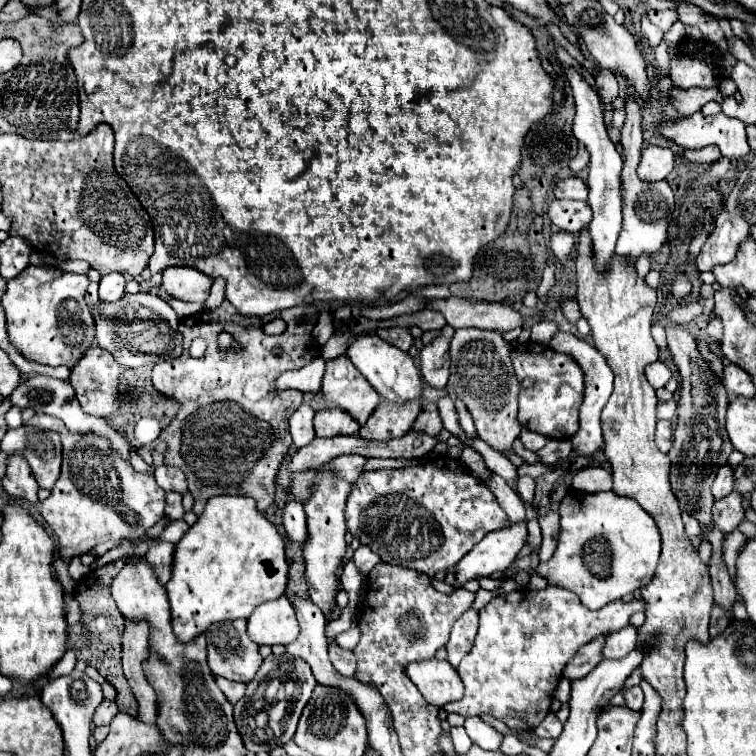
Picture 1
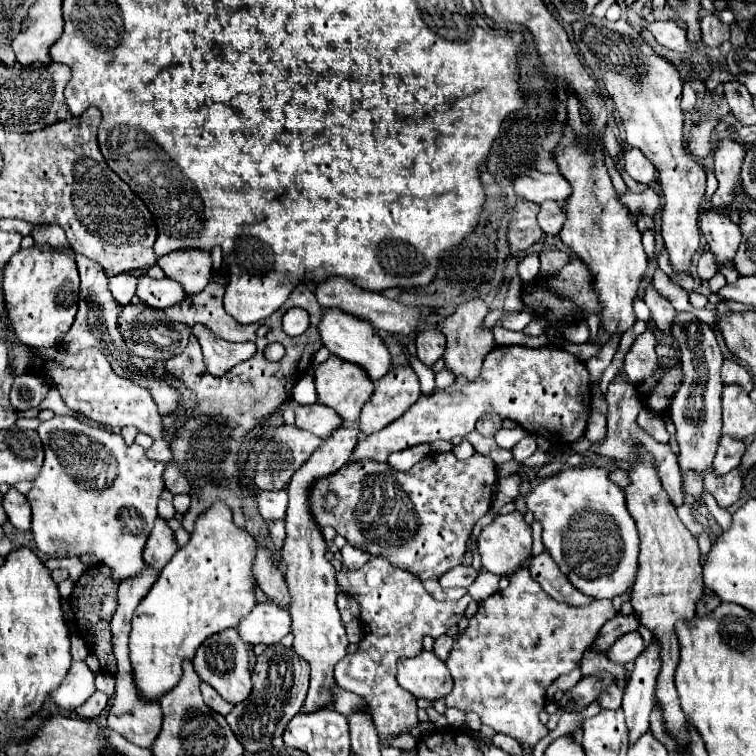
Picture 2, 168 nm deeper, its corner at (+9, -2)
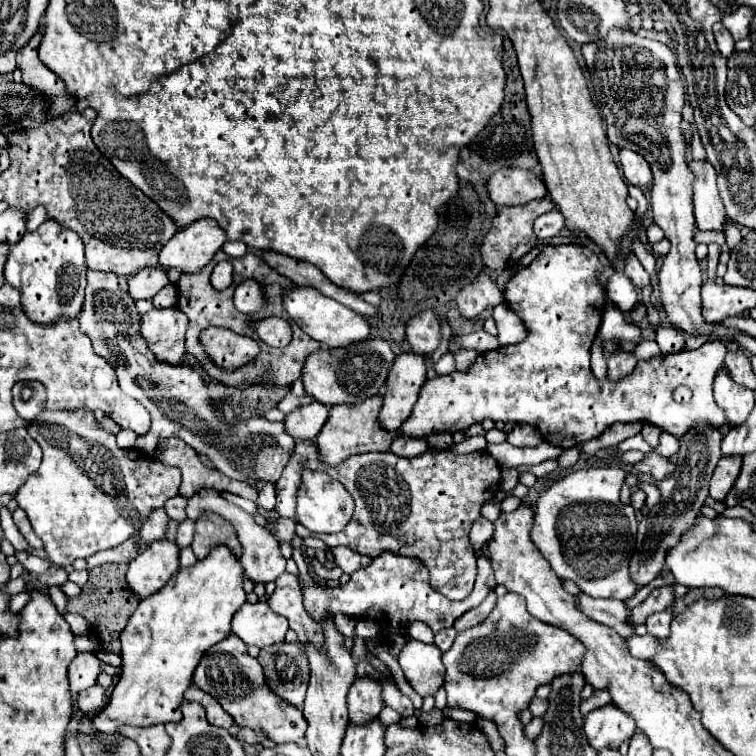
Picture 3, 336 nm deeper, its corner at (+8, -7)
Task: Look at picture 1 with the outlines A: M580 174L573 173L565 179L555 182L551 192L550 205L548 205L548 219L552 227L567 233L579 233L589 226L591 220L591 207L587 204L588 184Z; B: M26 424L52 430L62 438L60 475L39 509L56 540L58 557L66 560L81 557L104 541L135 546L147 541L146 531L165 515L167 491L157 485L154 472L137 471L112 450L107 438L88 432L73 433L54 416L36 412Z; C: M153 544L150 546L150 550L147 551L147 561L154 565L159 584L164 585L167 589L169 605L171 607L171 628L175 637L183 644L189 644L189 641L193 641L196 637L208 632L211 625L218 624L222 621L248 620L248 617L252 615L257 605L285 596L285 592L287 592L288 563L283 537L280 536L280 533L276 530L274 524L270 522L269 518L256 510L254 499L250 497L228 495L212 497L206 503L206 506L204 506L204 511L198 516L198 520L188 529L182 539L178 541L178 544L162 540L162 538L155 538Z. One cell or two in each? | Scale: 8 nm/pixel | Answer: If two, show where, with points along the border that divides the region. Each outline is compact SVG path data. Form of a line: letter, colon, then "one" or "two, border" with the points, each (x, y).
A: two, border (552, 198), (570, 198), (586, 201)
B: one
C: two, border (176, 544), (173, 552), (171, 577), (165, 585)

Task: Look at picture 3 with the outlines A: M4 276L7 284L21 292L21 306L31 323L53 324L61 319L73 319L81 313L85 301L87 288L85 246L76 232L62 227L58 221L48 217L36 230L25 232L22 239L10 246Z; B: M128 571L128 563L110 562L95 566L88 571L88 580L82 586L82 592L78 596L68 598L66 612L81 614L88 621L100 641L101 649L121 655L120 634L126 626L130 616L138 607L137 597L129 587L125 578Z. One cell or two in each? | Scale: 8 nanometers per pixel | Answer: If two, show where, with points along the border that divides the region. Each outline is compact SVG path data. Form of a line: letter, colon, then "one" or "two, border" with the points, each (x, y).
A: one
B: one

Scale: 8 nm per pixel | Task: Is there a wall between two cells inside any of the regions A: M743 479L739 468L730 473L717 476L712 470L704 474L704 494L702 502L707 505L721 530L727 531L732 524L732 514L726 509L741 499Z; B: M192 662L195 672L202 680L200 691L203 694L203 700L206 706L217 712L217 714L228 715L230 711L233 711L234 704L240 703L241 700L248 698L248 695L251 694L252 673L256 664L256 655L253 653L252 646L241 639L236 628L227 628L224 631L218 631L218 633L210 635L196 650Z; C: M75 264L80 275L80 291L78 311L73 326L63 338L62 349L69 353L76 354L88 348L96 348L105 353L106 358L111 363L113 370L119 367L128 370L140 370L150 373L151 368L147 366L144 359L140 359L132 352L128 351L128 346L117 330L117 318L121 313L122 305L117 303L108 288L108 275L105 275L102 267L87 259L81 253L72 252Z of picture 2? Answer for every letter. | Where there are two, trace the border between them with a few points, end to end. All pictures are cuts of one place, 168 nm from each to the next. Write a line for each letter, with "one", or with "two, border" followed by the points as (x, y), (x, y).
A: two, border (704, 492), (708, 492), (720, 506), (725, 508)
B: two, border (202, 682), (207, 682), (223, 698), (233, 704)
C: one

